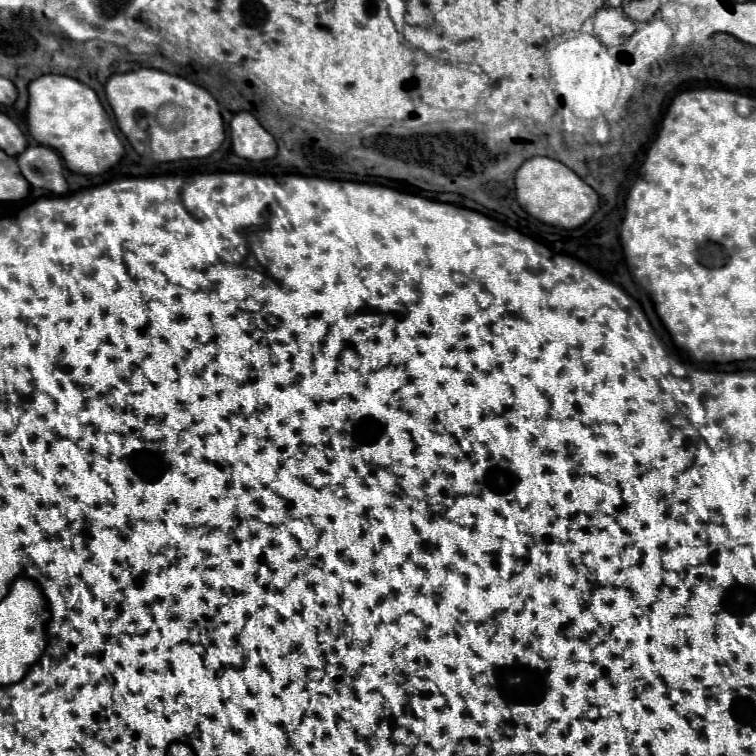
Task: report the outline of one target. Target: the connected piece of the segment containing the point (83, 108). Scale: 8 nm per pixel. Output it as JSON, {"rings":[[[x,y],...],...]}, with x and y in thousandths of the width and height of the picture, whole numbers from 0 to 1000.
{"rings":[[[61,98],[40,108],[37,124],[40,180],[56,193],[77,198],[95,228],[111,233],[130,233],[146,225],[161,209],[164,193],[153,180],[148,161],[122,116],[93,101]]]}

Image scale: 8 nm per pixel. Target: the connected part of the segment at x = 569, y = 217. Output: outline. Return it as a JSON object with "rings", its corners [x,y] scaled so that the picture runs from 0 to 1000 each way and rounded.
{"rings":[[[706,206],[685,222],[683,265],[709,291],[746,304],[767,302],[791,275],[791,257],[786,254],[786,249],[780,249],[762,228],[757,228],[743,214],[720,206]]]}

